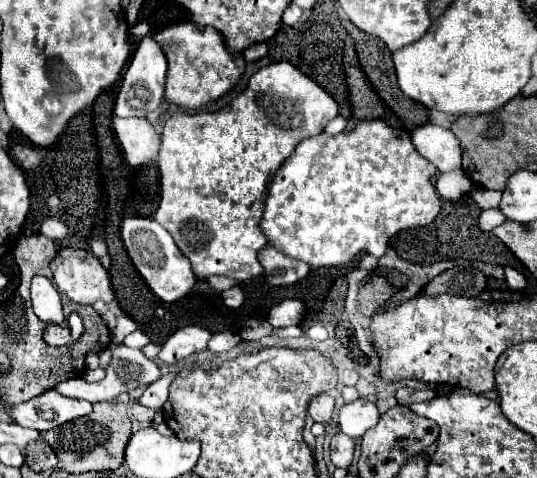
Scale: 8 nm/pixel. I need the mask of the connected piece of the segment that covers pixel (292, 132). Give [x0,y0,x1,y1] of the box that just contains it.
[155,62,337,282]

